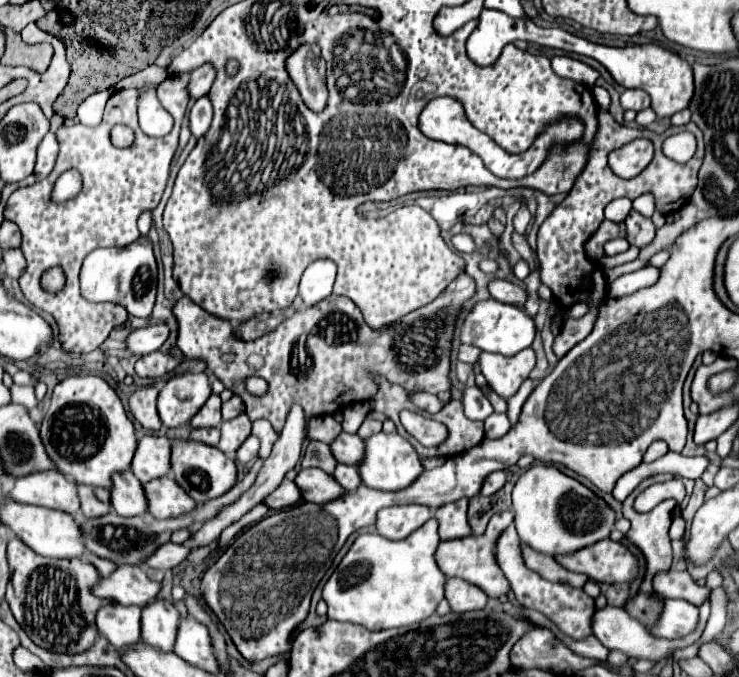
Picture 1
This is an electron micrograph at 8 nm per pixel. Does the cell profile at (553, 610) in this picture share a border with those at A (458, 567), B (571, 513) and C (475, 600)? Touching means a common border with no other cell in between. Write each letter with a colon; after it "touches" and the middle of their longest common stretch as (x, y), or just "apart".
A: touches (497, 560)
B: touches (517, 533)
C: apart

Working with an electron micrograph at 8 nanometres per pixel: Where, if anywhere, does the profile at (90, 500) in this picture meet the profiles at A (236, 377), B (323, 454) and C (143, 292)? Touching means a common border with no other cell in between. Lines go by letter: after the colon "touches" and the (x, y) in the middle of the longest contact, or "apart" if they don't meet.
A: apart
B: apart
C: apart

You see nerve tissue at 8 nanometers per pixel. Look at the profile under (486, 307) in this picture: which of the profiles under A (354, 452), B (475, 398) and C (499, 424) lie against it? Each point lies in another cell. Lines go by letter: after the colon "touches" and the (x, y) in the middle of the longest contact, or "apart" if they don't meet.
A: apart
B: apart
C: apart

